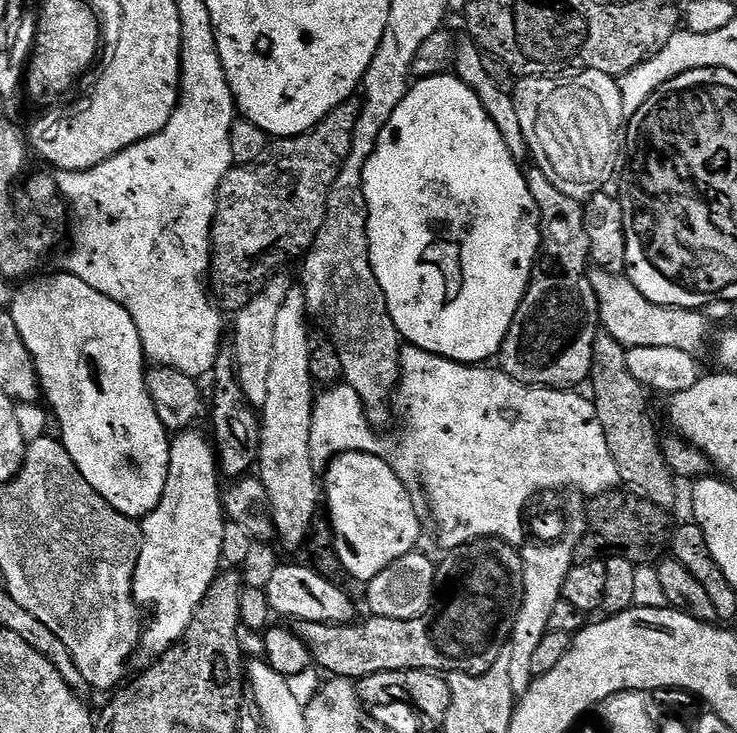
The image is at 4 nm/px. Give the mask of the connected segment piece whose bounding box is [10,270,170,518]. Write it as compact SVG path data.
M67 270L53 276L39 276L25 279L17 287L21 288L11 293L10 315L18 334L22 334L26 350L32 355L43 399L55 423L56 420L60 423L58 439L70 458L74 458L74 466L78 466L82 478L86 478L114 510L133 518L149 516L166 490L170 433L162 426L152 395L148 393L146 357L134 318L117 301L98 294L94 286L86 286L82 278Z

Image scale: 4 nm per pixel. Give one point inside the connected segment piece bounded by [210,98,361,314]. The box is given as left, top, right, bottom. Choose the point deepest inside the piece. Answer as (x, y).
(267, 213)

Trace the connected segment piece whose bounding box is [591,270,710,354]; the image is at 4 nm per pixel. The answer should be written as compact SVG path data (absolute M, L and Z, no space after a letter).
M619 272L591 273L594 294L600 303L600 322L603 331L609 332L626 349L638 346L674 346L674 350L699 353L708 336L710 323L703 313L691 308L667 308L650 302L646 294L634 286L627 275Z

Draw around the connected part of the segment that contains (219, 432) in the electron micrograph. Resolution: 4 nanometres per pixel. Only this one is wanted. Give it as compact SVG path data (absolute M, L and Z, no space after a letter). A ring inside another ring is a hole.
M221 351L216 365L210 373L210 380L216 389L210 392L210 416L212 412L212 432L214 447L218 457L218 468L225 477L244 478L257 467L260 459L261 417L257 409L249 404L246 394L242 394L240 380L236 376L236 358L231 351Z

